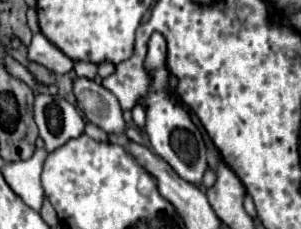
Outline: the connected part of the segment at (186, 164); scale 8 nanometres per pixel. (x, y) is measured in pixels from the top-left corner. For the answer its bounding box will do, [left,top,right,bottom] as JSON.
[143,32,207,184]

